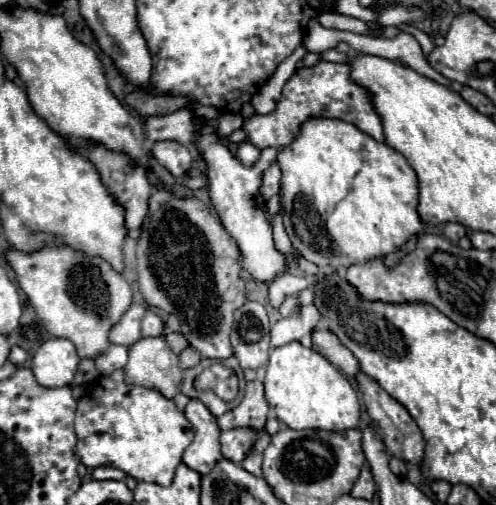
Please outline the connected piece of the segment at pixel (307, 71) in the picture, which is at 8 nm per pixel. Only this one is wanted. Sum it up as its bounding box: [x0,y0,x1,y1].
[242,61,384,149]

